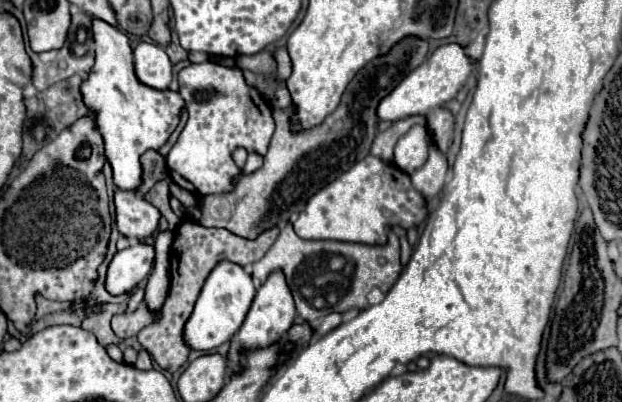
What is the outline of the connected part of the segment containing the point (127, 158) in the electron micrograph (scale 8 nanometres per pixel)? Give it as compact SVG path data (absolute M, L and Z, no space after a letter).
M94 19L92 31L96 43L96 63L90 77L82 83L82 97L90 111L96 109L96 123L106 145L106 159L110 161L114 171L114 185L122 191L138 191L140 195L146 195L154 187L154 183L168 177L166 159L154 149L160 149L176 129L184 99L174 91L160 93L158 89L148 89L146 85L140 85L140 81L136 81L136 73L132 69L132 49L124 31L100 19Z

